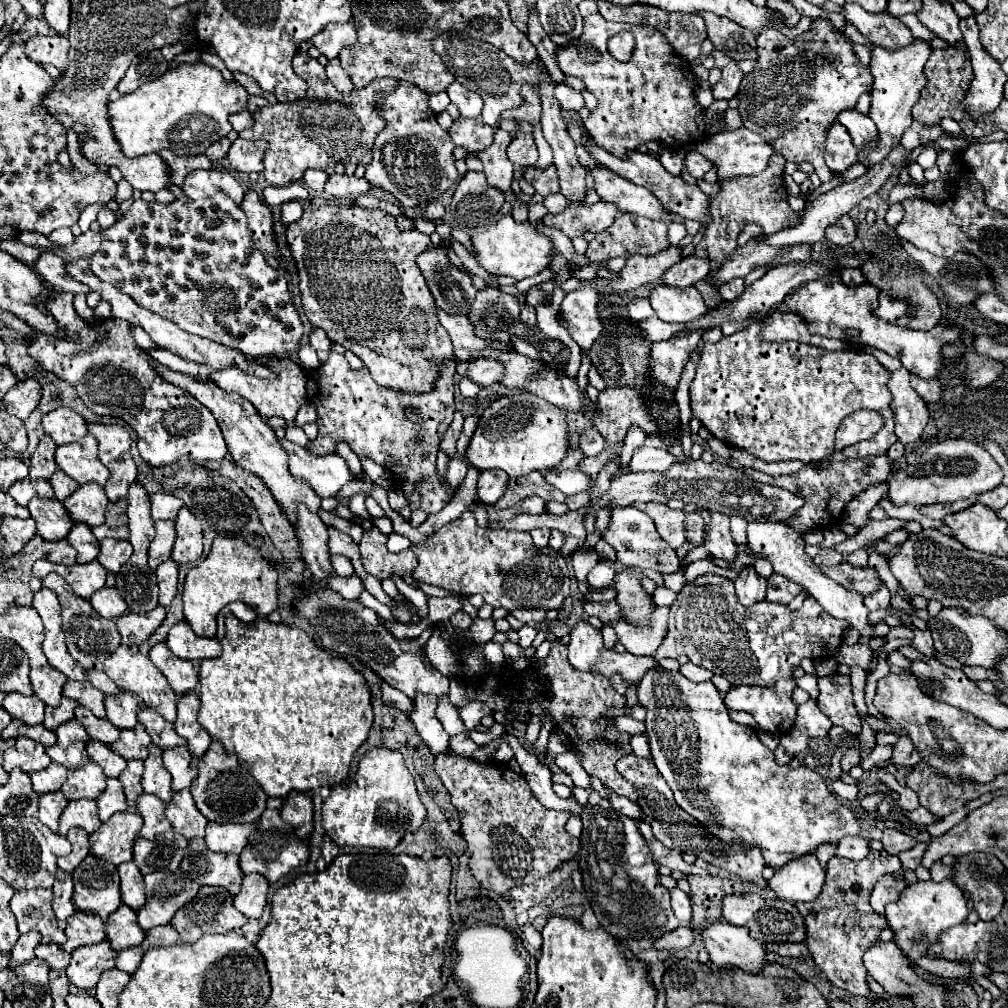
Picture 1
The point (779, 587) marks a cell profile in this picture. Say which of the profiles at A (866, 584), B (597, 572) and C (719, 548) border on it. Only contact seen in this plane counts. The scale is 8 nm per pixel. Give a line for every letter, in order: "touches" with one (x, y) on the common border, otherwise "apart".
A: apart
B: apart
C: apart

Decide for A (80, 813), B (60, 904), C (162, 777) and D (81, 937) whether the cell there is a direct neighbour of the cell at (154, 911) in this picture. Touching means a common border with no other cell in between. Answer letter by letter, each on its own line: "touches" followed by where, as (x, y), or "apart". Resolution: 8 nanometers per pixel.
A: apart
B: apart
C: apart
D: apart

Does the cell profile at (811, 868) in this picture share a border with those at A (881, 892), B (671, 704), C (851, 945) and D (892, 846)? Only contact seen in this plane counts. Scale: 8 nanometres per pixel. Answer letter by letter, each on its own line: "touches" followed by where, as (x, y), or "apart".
A: apart
B: touches (794, 859)
C: touches (819, 892)
D: apart

